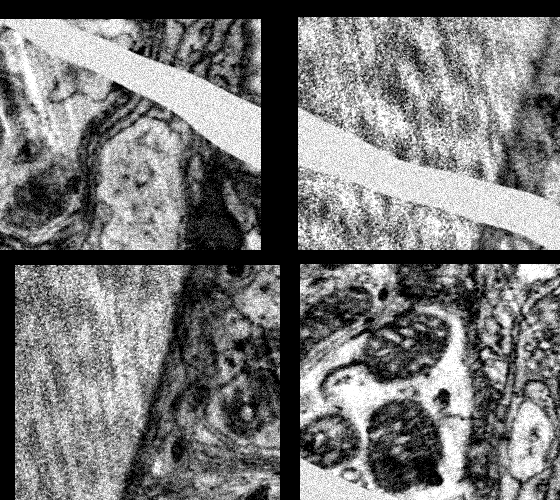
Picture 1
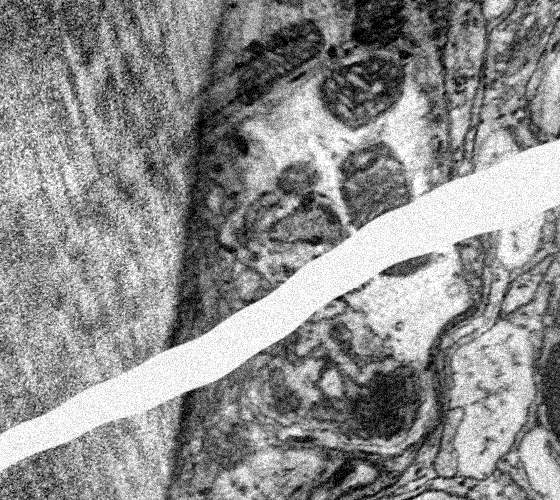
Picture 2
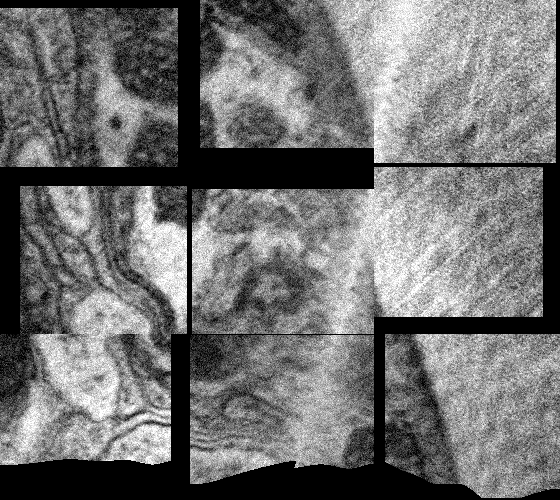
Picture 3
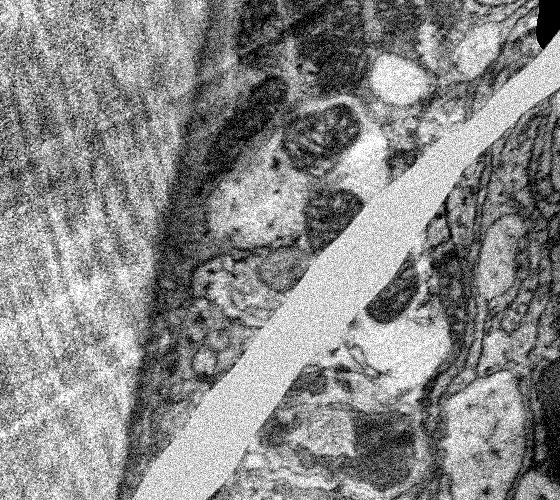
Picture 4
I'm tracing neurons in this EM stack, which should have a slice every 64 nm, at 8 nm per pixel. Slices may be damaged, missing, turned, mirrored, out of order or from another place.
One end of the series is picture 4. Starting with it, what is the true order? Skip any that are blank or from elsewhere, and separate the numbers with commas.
4, 2, 3, 1

